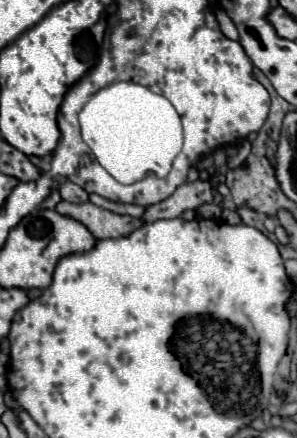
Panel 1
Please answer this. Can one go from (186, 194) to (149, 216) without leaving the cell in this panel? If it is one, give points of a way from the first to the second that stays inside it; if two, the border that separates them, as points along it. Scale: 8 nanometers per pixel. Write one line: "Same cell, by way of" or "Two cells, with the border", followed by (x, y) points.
Same cell, by way of (165, 213)

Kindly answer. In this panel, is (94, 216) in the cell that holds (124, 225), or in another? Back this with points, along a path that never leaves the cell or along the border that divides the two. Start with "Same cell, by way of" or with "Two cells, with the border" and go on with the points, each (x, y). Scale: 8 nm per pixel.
Same cell, by way of (109, 219)

